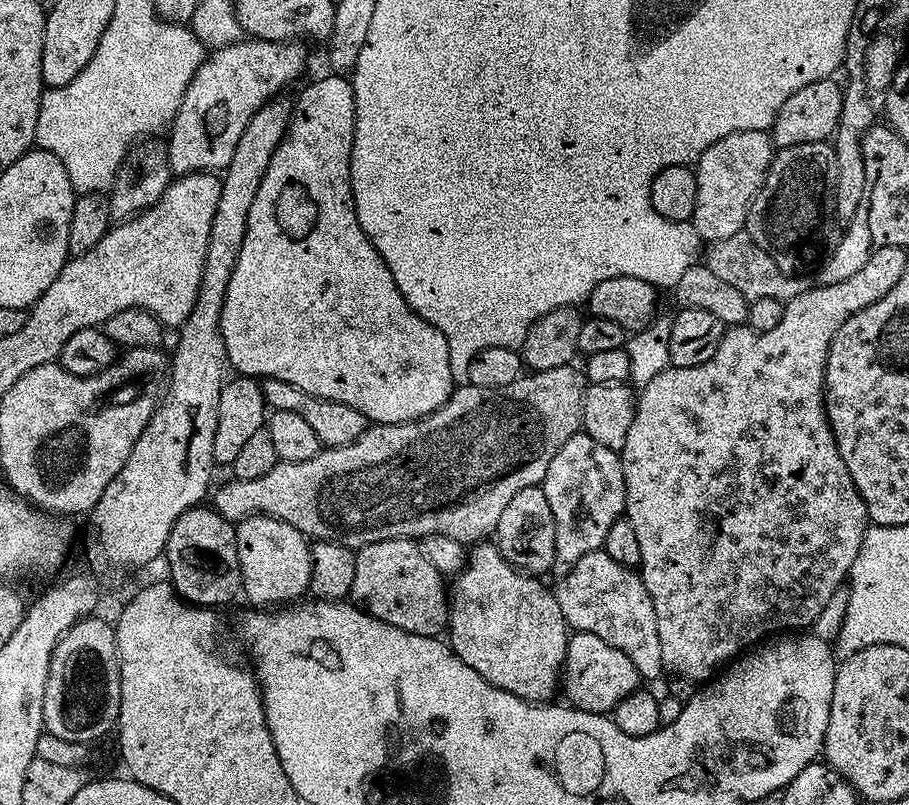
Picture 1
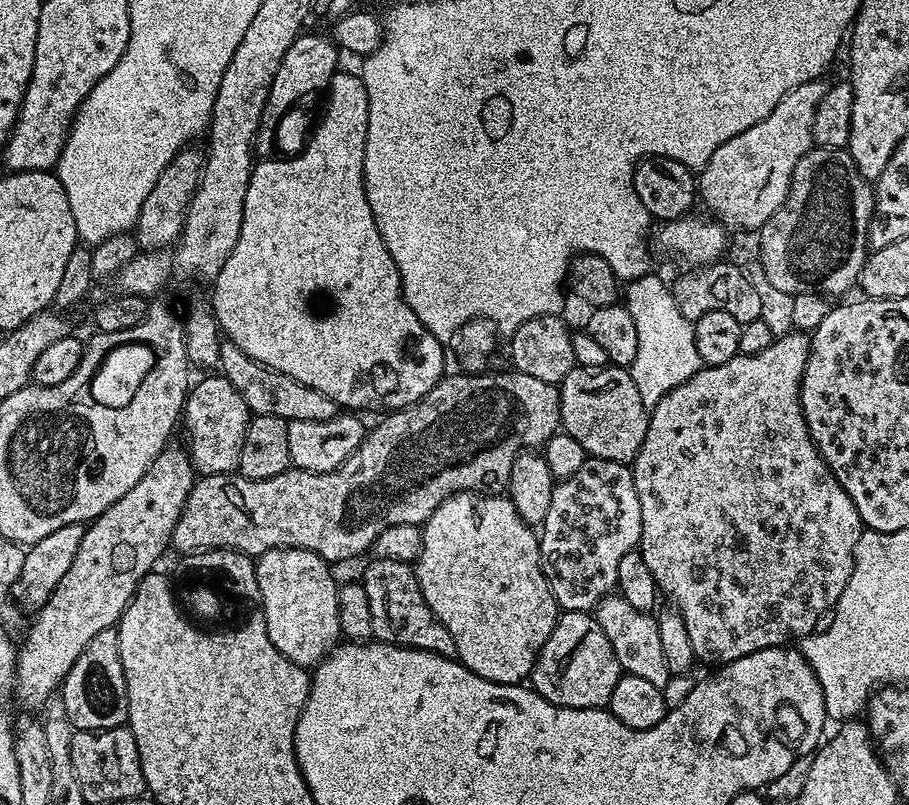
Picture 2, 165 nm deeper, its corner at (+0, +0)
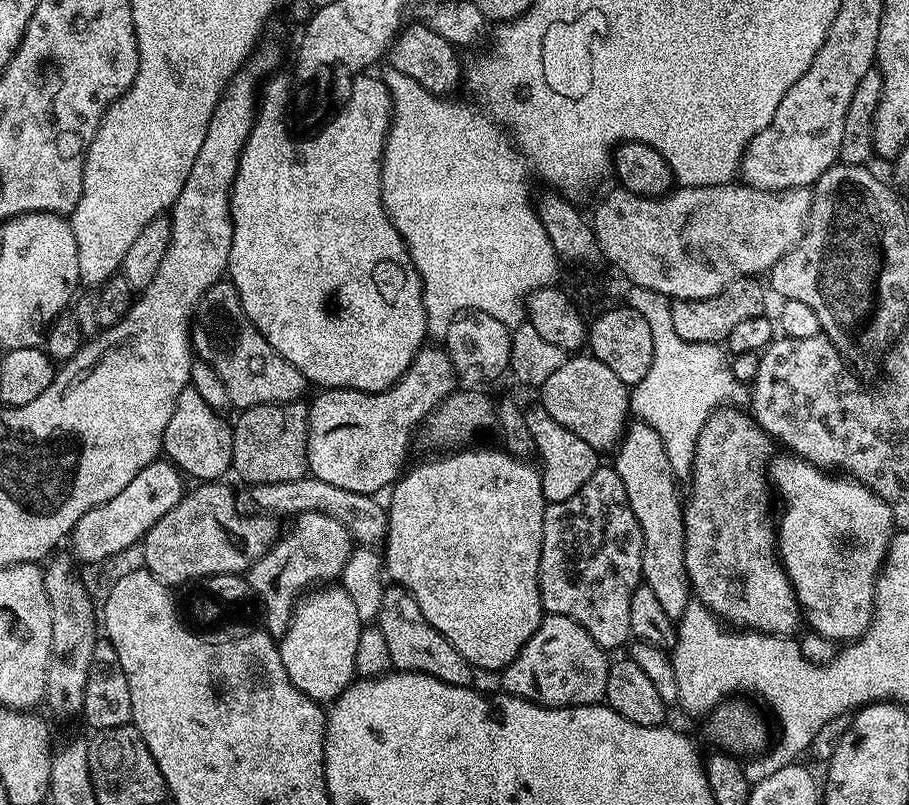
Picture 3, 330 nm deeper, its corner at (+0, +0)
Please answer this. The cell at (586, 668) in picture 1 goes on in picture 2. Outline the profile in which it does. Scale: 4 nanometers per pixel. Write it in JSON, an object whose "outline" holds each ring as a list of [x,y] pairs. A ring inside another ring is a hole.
{"outline":[[[561,611],[557,615],[556,625],[550,638],[546,638],[546,642],[534,662],[530,684],[539,696],[563,708],[607,709],[610,694],[614,694],[614,686],[618,686],[620,675],[622,675],[622,669],[614,654],[614,646],[610,646],[610,638],[606,638],[595,615],[586,612]]]}

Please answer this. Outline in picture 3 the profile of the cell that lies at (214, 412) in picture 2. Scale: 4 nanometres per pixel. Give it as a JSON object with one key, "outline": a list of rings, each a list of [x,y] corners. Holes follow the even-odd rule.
{"outline":[[[191,386],[184,388],[174,402],[174,414],[166,422],[163,455],[171,460],[185,477],[196,482],[216,482],[229,475],[232,466],[232,430],[219,411],[202,399]]]}

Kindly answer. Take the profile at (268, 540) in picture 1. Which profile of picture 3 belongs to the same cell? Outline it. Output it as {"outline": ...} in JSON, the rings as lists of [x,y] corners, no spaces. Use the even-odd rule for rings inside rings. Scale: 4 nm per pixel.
{"outline":[[[320,586],[305,592],[296,602],[286,634],[278,640],[282,666],[286,666],[290,682],[311,700],[338,699],[356,676],[354,654],[361,627],[358,610],[354,610],[354,602],[343,586]]]}

